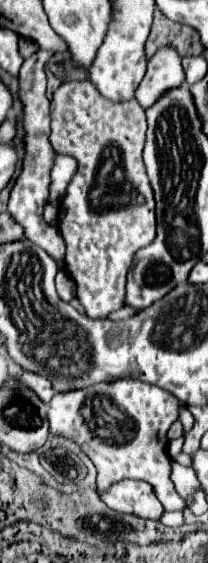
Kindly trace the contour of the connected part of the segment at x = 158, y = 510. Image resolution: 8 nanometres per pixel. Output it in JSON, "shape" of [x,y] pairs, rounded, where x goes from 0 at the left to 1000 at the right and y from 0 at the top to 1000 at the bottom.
{"shape":[[[630,851],[572,854],[514,876],[495,876],[486,886],[543,908],[649,911],[688,922],[774,922],[774,915],[793,911],[755,879],[736,879],[736,865],[678,854],[630,854]]]}

